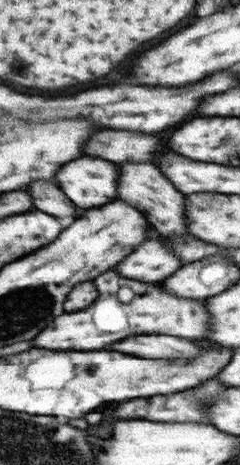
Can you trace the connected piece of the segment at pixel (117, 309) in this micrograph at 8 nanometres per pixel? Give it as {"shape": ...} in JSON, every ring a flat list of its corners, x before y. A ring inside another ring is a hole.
{"shape":[[115,271,103,273,99,281,95,281,99,289,103,289,103,297,91,305,91,309,83,309,83,313,67,313,67,317,59,317,59,321,51,323,39,337,33,341,39,349,53,349,53,351,69,351,69,349,107,349,119,339,131,337,131,335,151,335,151,333,163,333,163,335,175,335,175,337,187,337,187,339,205,339,209,335,209,313,203,301,193,299,177,299,161,291,159,285,143,283,143,281,131,281,125,277,119,277],[131,287,135,291,135,301,119,301,119,289]]}

